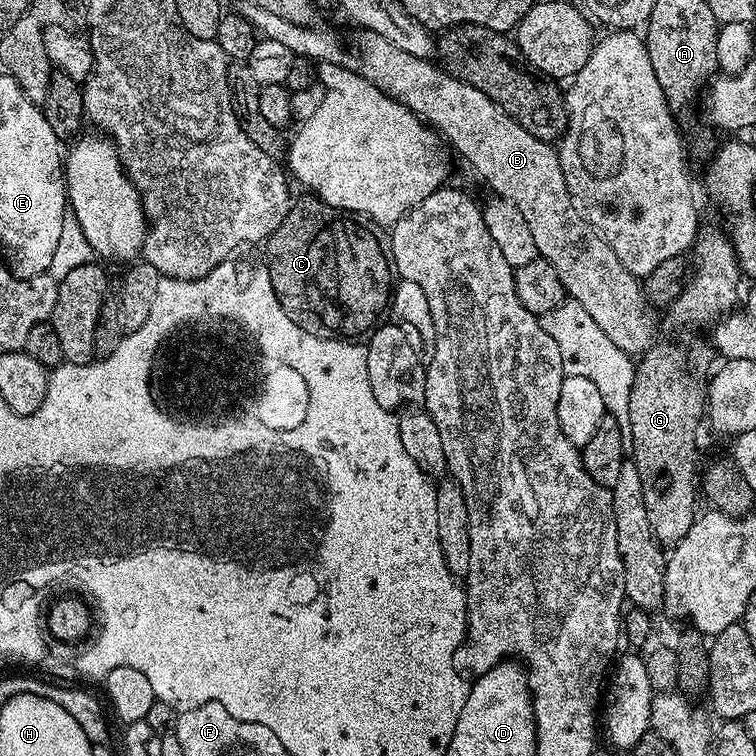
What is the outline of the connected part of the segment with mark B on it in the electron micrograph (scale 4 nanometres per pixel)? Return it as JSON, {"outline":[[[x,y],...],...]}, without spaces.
{"outline":[[[251,2],[239,5],[238,11],[252,23],[252,27],[263,39],[282,42],[282,46],[287,46],[293,56],[305,56],[313,62],[339,64],[342,68],[348,68],[351,72],[366,77],[371,84],[376,84],[382,91],[387,92],[393,100],[412,109],[429,125],[439,129],[445,137],[448,135],[452,139],[453,146],[468,159],[469,166],[496,191],[493,193],[499,199],[518,206],[522,218],[526,218],[526,226],[530,226],[530,235],[534,237],[534,246],[539,259],[550,262],[550,266],[554,266],[567,299],[578,302],[578,306],[584,307],[590,314],[590,318],[598,322],[602,334],[606,334],[606,338],[610,338],[610,342],[614,342],[618,350],[628,353],[630,357],[639,357],[653,347],[652,335],[656,332],[656,320],[648,313],[650,305],[641,283],[637,280],[638,277],[630,270],[626,270],[622,262],[618,262],[618,254],[610,250],[608,243],[600,237],[599,232],[588,223],[588,217],[580,211],[566,186],[566,178],[562,174],[560,165],[560,153],[549,141],[534,138],[530,130],[521,126],[513,116],[507,116],[493,100],[486,98],[486,94],[482,94],[482,90],[452,76],[444,71],[439,63],[431,59],[414,58],[414,54],[406,54],[406,50],[398,50],[394,42],[387,41],[386,38],[382,38],[382,34],[376,34],[374,30],[356,28],[349,34],[348,41],[343,44],[332,32],[323,32],[322,29],[316,28],[317,26],[294,24],[262,6],[254,6]]]}

